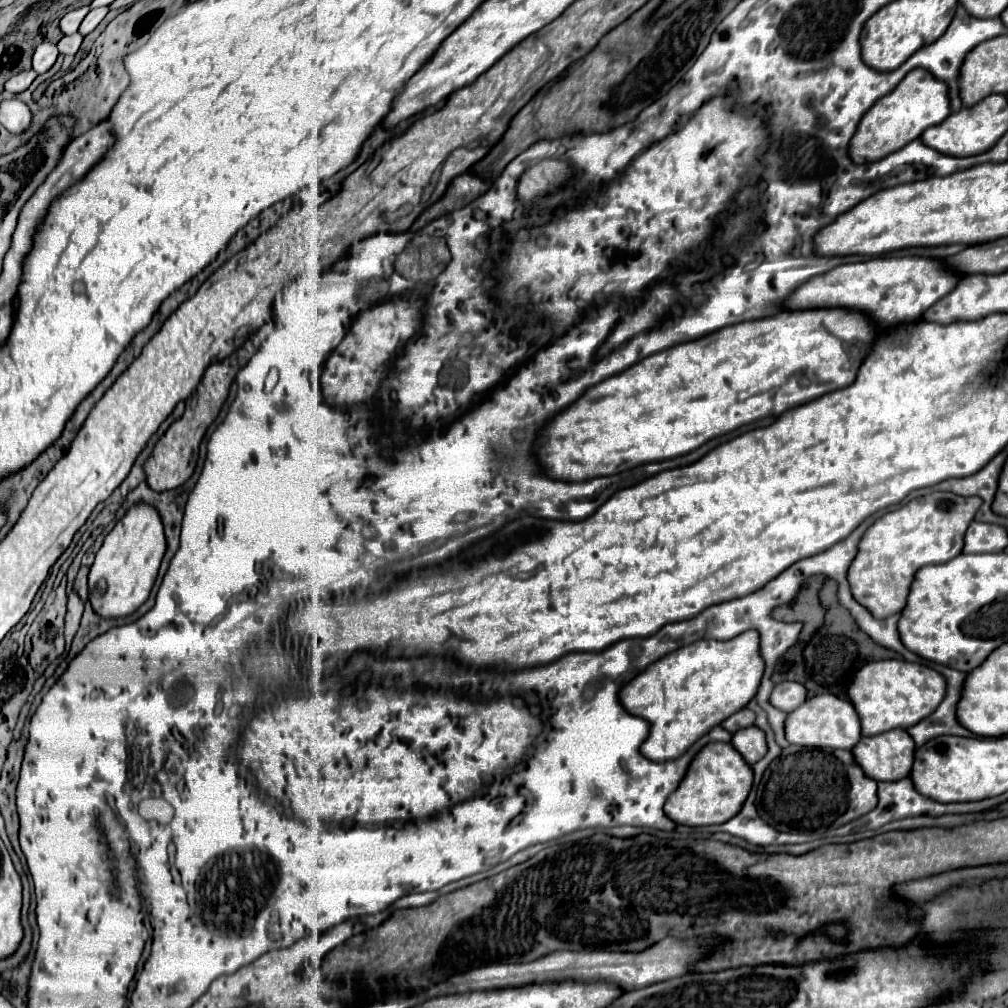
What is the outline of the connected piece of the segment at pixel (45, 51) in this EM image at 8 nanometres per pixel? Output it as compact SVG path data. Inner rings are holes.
M53 42L39 44L37 50L35 50L35 54L33 54L33 70L37 74L47 72L55 64L57 56L59 56L59 50L57 50L57 46Z

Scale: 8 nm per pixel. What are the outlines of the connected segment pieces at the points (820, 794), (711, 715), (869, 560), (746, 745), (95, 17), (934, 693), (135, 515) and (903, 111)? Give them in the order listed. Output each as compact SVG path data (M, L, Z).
M789 746L775 758L765 772L763 782L757 788L757 808L761 818L777 830L807 830L813 834L823 834L825 830L839 828L851 820L861 818L877 806L877 782L857 766L849 750L809 750L801 746Z
M747 630L731 640L701 640L667 654L633 682L627 682L619 692L621 706L651 724L651 734L643 742L641 754L659 762L679 758L701 736L743 710L755 698L765 672L759 642L757 630Z
M931 492L881 516L863 534L859 554L849 568L849 584L857 602L875 618L889 618L901 612L919 568L949 562L963 552L965 530L981 504L983 500L977 496L963 498L953 492Z
M749 726L745 730L739 730L733 734L731 744L739 750L739 754L749 762L755 764L767 754L767 742L765 742L765 732L759 730L757 726Z
M95 8L95 10L91 10L91 12L85 16L85 20L81 22L79 34L81 34L81 36L87 36L89 32L93 32L93 30L99 26L99 22L105 18L107 12L109 12L109 8Z
M879 660L865 664L849 686L849 698L861 716L863 736L883 734L893 728L911 728L943 702L947 690L945 678L925 664L905 660Z
M137 504L121 518L115 528L105 536L95 562L89 570L89 602L101 618L125 618L131 616L149 598L153 582L159 572L161 558L165 554L165 534L159 514L145 504Z
M923 68L911 70L899 82L899 86L885 98L877 100L873 108L865 114L865 118L859 122L853 142L849 142L849 156L853 156L855 164L871 164L883 160L889 154L907 146L909 142L921 138L921 134L927 128L941 124L949 114L951 114L949 86L933 78L929 70Z

